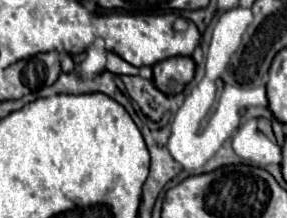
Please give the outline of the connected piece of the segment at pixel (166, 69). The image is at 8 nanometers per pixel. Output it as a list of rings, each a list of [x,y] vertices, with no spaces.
[[[173,56],[157,62],[153,66],[153,82],[155,86],[167,94],[179,94],[195,74],[195,62],[189,56]]]

